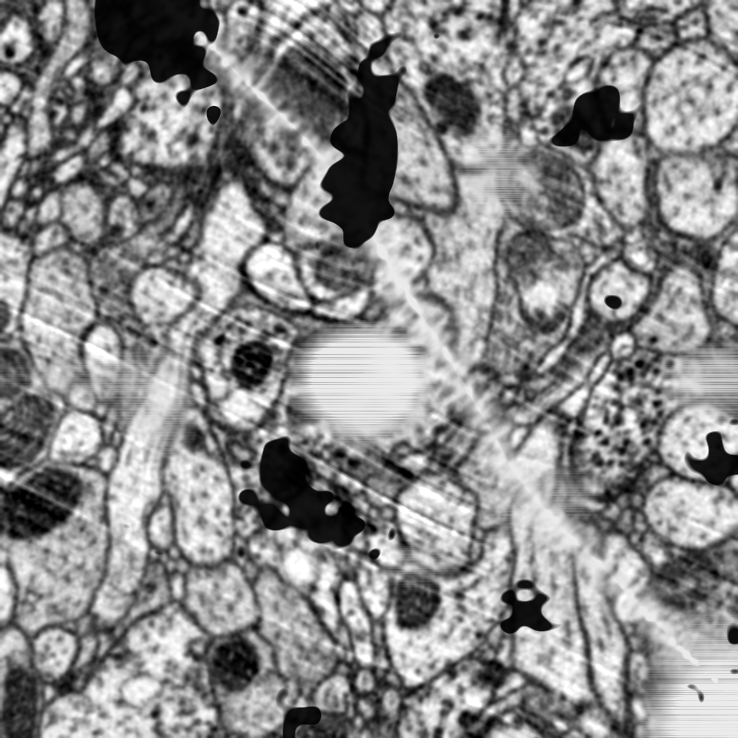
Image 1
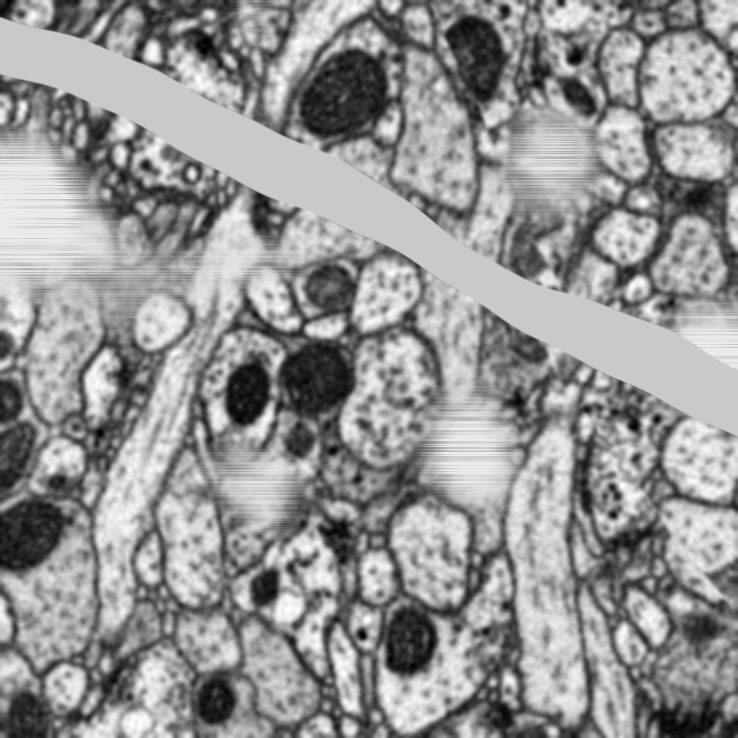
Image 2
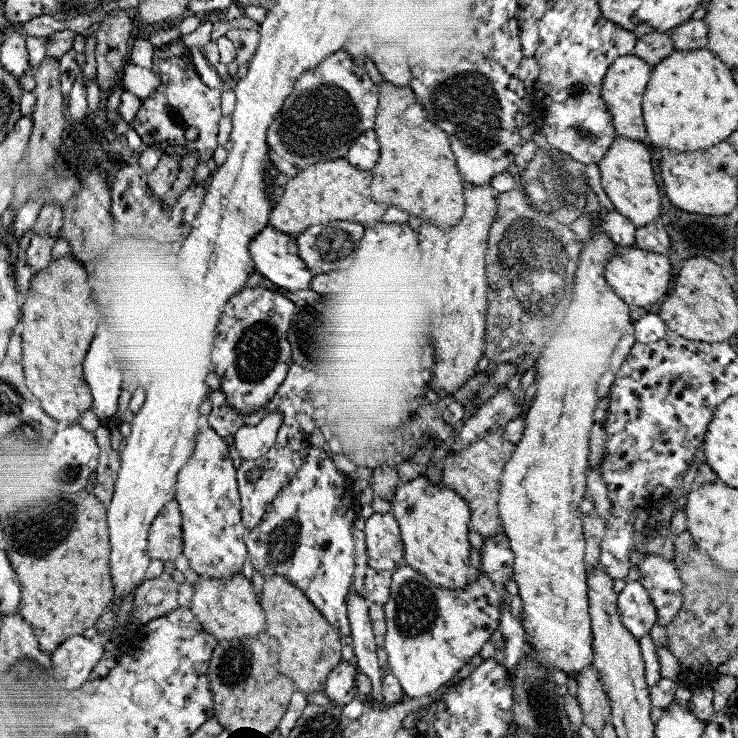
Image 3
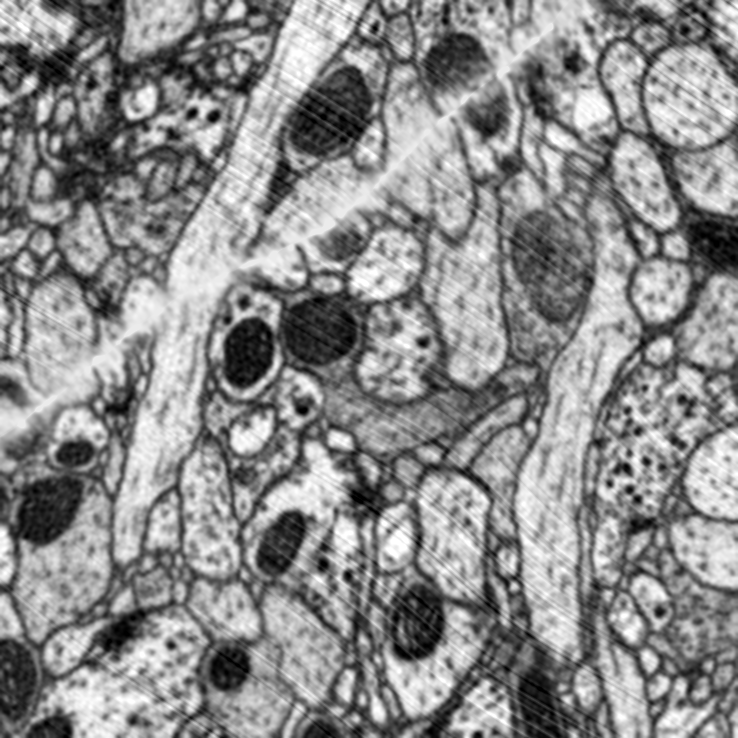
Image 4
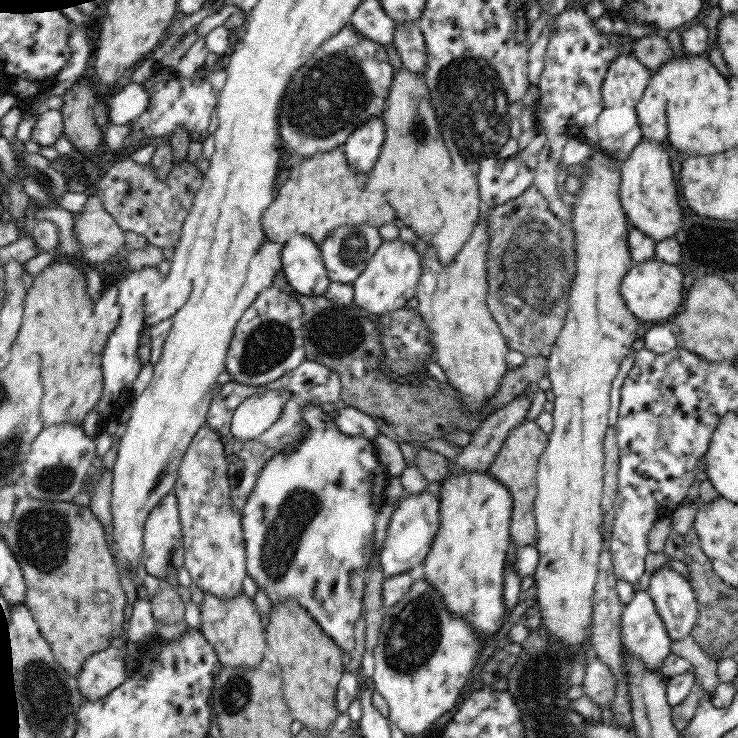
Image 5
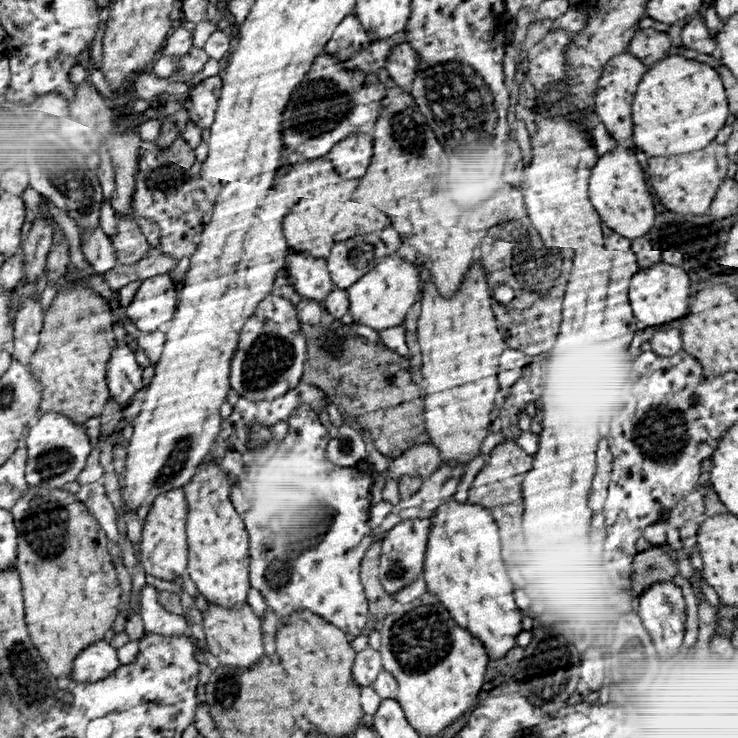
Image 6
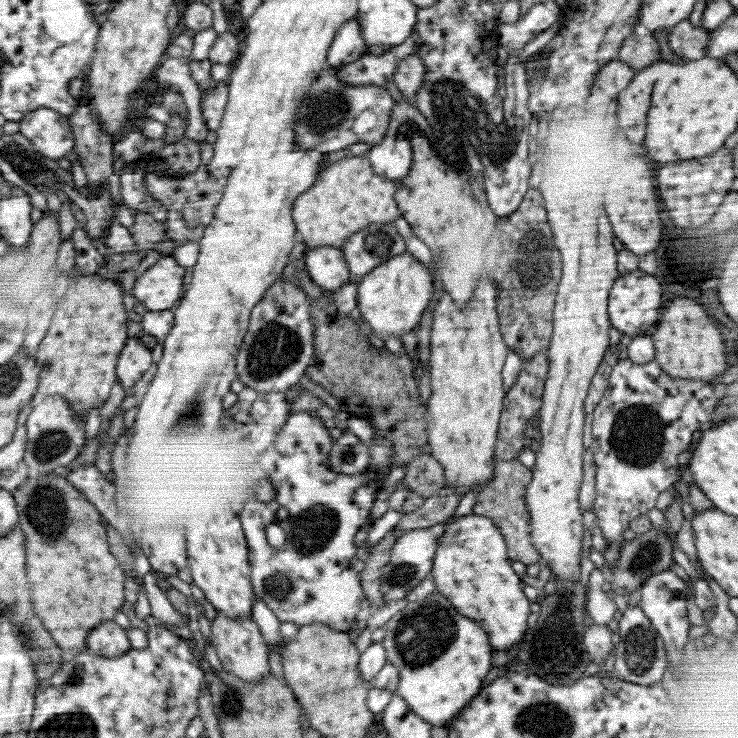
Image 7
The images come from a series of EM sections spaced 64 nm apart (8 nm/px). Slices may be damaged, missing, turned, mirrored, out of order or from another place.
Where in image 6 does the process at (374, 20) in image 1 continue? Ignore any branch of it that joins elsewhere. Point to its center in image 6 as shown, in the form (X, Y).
(402, 62)

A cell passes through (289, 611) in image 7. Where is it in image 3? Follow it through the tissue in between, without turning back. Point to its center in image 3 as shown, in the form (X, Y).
(308, 534)

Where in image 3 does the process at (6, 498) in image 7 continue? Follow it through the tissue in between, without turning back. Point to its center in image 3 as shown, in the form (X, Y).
(6, 586)

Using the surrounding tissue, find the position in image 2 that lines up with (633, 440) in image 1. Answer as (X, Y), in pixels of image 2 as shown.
(629, 450)

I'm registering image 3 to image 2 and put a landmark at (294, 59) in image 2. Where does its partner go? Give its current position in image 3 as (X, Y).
(267, 83)

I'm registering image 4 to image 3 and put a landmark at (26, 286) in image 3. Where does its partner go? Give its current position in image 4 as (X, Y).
(26, 290)

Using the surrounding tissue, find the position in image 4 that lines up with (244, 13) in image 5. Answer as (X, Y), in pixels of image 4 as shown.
(267, 41)

